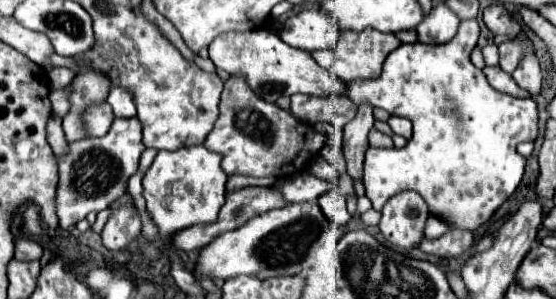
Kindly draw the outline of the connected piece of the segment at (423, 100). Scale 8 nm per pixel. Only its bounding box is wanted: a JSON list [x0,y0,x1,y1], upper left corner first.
[344,20,538,231]

